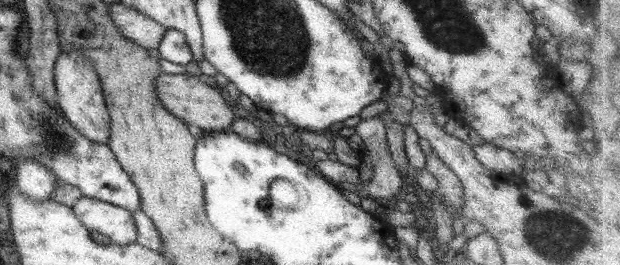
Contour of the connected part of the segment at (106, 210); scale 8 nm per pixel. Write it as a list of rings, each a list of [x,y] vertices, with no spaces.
[[[83,196],[75,202],[72,210],[90,232],[110,237],[113,244],[129,245],[136,242],[137,228],[133,214],[127,209]]]

